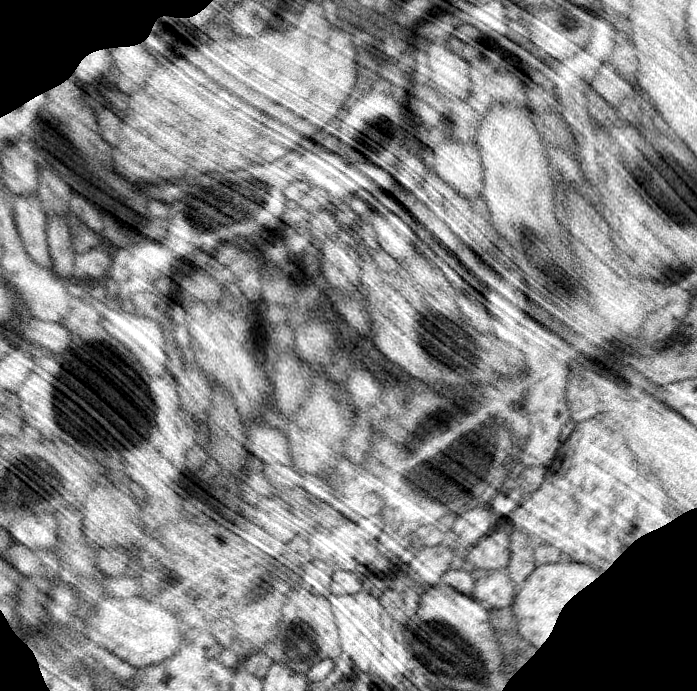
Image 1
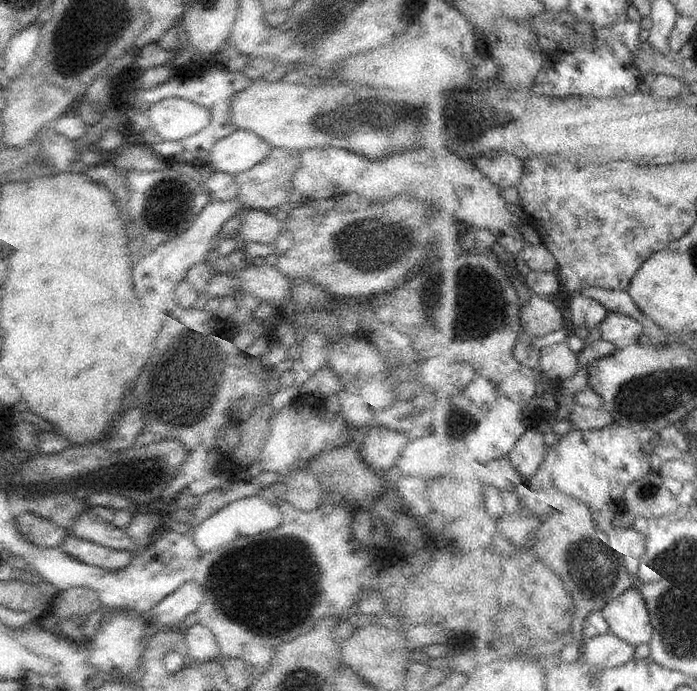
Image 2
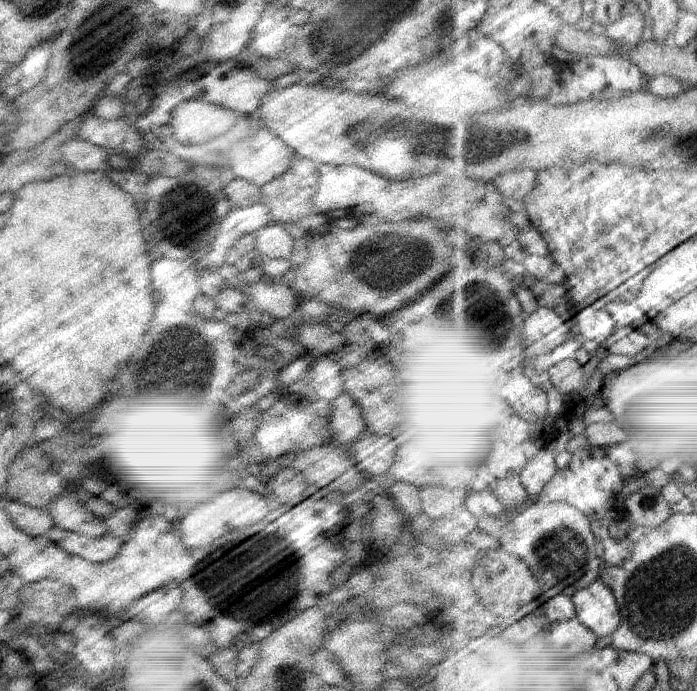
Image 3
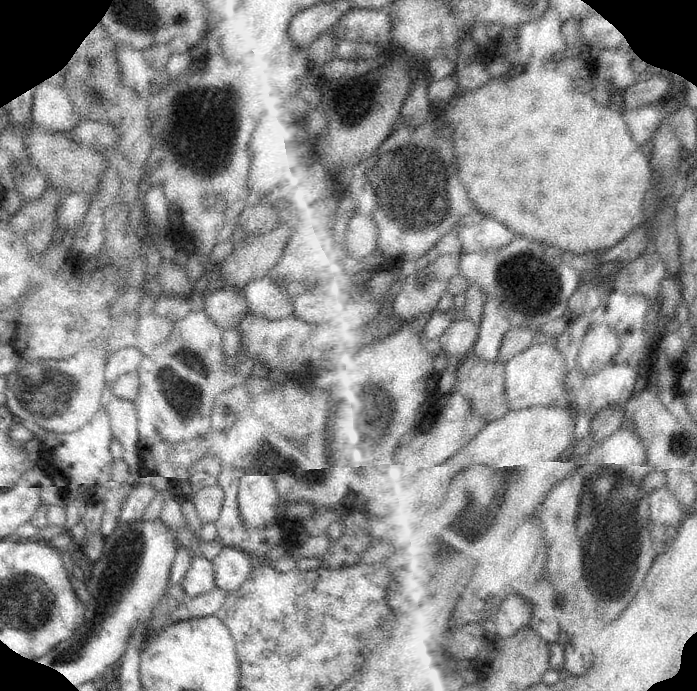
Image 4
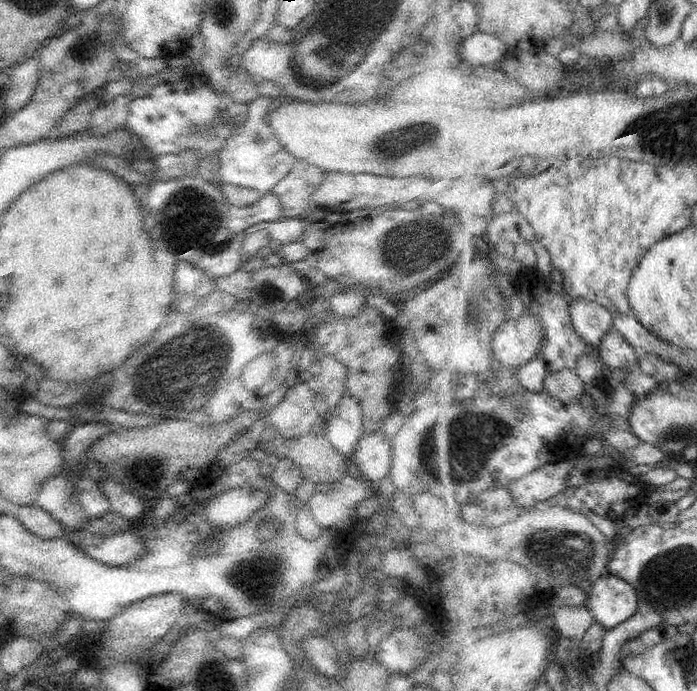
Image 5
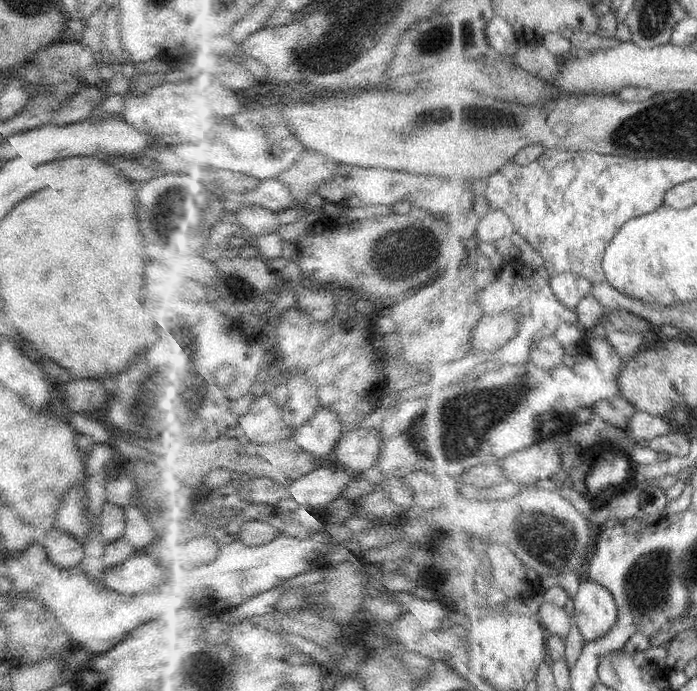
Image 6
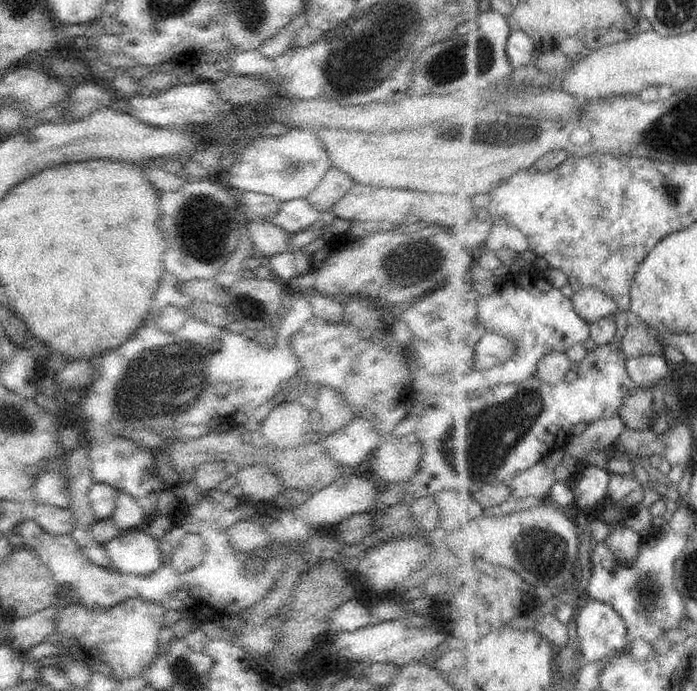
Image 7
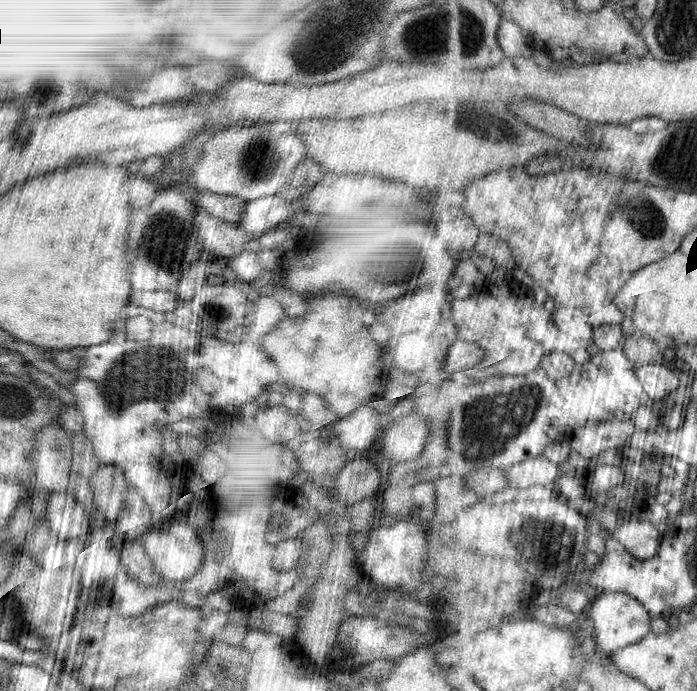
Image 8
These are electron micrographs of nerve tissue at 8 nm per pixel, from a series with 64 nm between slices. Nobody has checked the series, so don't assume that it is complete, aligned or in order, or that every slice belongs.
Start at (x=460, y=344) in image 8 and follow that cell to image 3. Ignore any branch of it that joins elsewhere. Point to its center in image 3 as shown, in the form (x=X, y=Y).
(x=546, y=330)

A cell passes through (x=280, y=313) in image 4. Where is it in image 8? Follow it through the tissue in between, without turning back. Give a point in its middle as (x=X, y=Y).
(x=358, y=431)

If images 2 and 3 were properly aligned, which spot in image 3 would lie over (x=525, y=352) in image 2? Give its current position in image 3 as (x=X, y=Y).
(x=536, y=370)

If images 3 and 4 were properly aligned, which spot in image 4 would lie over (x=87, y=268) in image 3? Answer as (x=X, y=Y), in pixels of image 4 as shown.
(x=548, y=179)

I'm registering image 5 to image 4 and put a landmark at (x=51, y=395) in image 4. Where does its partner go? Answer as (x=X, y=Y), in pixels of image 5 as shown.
(x=571, y=546)

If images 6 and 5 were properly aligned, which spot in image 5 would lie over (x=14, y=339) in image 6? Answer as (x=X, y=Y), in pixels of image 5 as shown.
(x=10, y=340)

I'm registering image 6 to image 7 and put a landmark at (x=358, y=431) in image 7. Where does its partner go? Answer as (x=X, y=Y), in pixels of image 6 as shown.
(x=326, y=426)

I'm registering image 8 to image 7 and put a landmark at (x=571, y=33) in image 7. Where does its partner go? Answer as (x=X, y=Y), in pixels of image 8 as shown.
(x=564, y=42)

